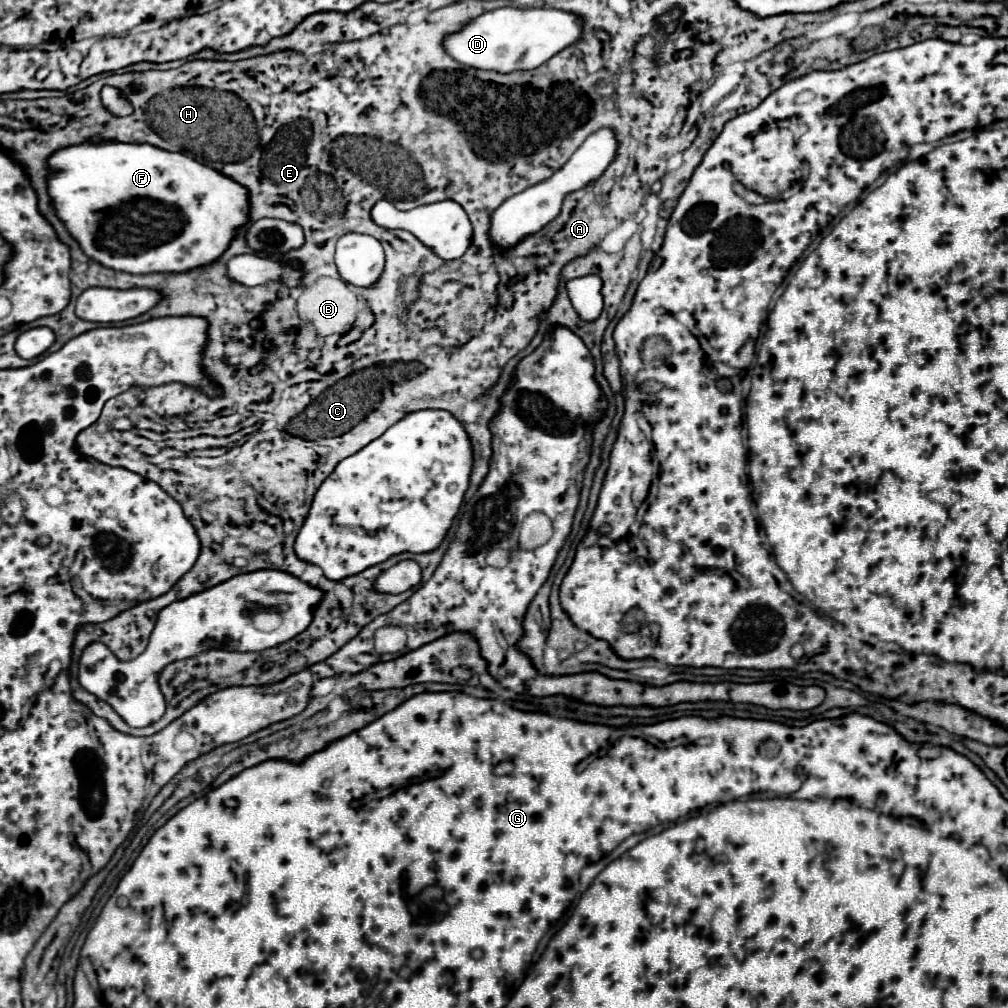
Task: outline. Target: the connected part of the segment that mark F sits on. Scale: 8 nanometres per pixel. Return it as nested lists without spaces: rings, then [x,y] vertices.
[[[85,140],[55,150],[47,158],[47,168],[51,206],[69,234],[91,260],[129,274],[187,272],[211,264],[227,250],[237,226],[245,224],[249,214],[249,194],[241,184],[181,152],[167,152],[151,144]]]

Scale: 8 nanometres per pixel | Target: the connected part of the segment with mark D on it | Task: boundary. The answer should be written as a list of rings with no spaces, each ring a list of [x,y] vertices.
[[[497,8],[465,22],[461,30],[443,38],[445,52],[457,62],[479,70],[533,70],[581,38],[581,20],[555,8]]]

